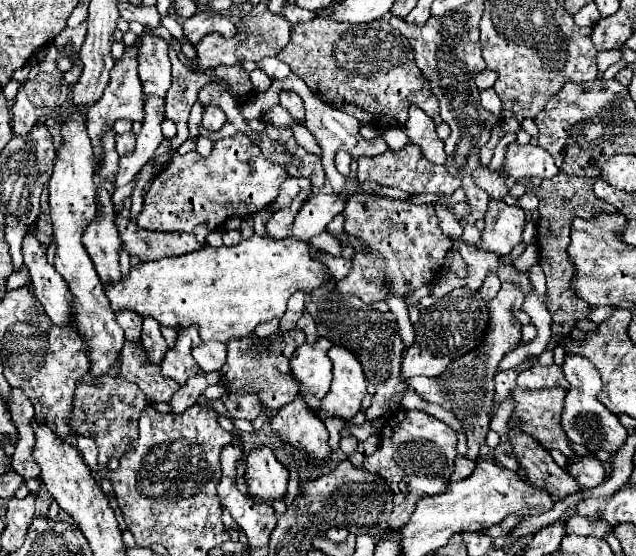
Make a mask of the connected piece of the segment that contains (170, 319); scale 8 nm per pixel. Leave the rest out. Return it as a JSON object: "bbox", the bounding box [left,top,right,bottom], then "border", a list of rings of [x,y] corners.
{"bbox":[105,235,331,343],"border":[[[253,235],[251,239],[243,239],[235,247],[227,245],[203,247],[183,257],[165,257],[141,263],[139,269],[131,269],[129,277],[123,277],[119,283],[107,287],[105,293],[111,301],[113,311],[129,307],[143,317],[151,315],[153,319],[159,321],[159,325],[169,325],[169,327],[197,325],[203,343],[209,341],[229,343],[231,339],[249,337],[257,323],[281,319],[287,309],[287,301],[295,291],[311,293],[313,289],[329,283],[331,275],[327,265],[321,261],[321,255],[323,251],[313,247],[309,241],[299,241],[293,237],[275,241],[271,237]]]}

